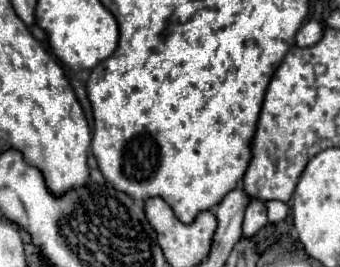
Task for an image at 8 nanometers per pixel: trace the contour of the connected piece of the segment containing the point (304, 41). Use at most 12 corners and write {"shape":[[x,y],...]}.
{"shape":[[308,21],[296,33],[298,47],[310,47],[322,37],[322,25]]}

